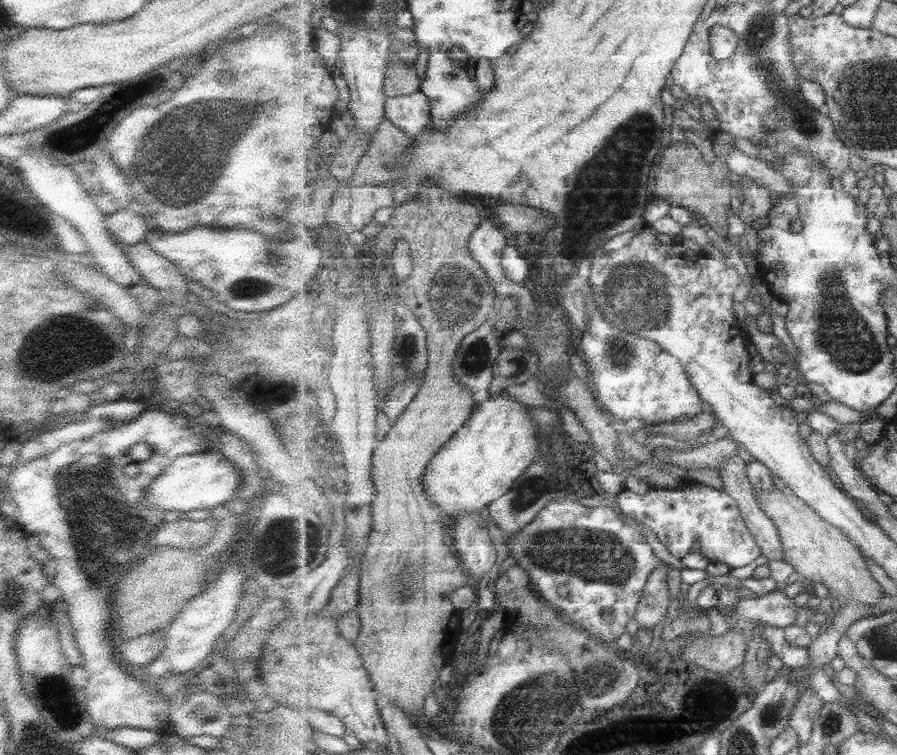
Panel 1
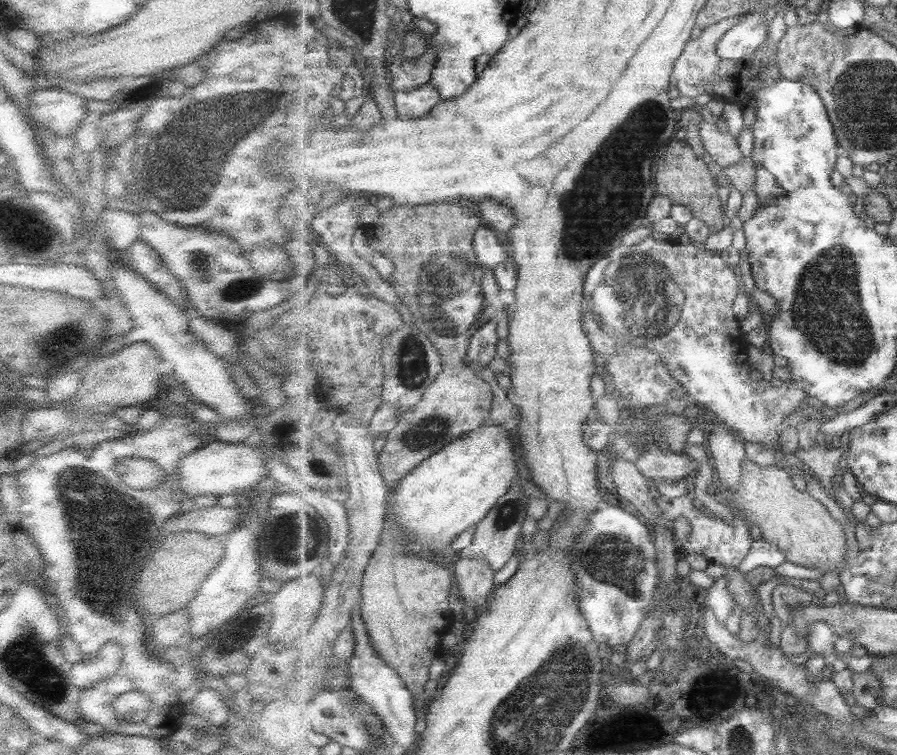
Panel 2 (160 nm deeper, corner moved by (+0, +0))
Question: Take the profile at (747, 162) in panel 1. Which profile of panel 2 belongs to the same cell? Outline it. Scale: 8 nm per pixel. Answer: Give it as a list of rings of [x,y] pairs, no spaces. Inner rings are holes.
[[[701,121],[699,129],[700,139],[708,154],[708,159],[724,169],[726,166],[739,162],[743,157],[738,139],[731,133],[723,133],[717,126]]]

